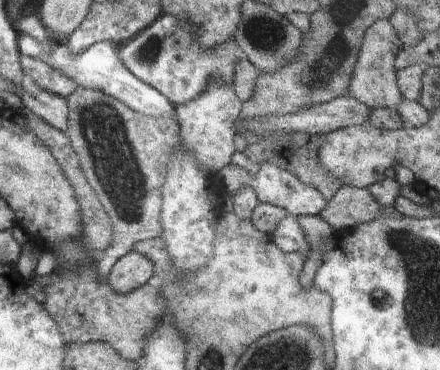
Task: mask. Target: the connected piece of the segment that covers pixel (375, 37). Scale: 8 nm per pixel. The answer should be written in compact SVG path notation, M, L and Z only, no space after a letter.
M390 21L375 22L362 38L359 48L359 57L355 64L353 78L349 84L350 94L363 102L370 109L389 108L396 109L404 100L395 77L395 58L402 49L400 39Z

